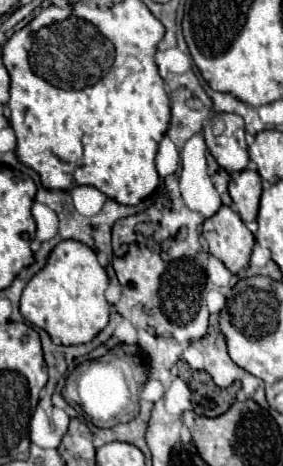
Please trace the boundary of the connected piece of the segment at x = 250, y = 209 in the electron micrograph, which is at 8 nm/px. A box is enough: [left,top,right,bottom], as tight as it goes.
[229,169,261,221]

